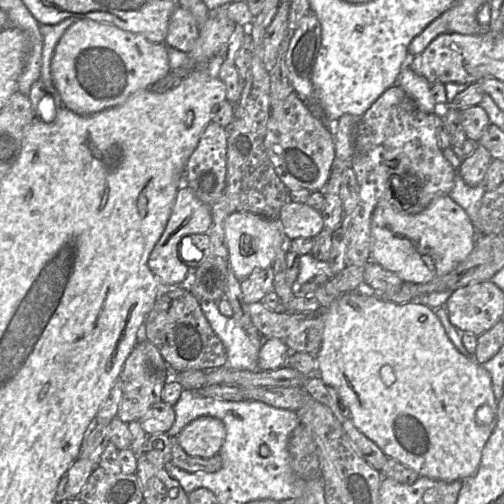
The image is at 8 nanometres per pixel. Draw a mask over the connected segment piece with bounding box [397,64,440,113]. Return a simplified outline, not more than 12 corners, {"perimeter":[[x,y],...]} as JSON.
{"perimeter":[[404,65],[397,84],[425,113],[438,113],[431,84]]}

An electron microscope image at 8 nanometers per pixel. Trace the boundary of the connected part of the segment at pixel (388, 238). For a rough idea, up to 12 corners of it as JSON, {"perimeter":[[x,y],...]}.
{"perimeter":[[449,195],[418,214],[379,201],[371,260],[428,283],[472,252],[477,230]]}

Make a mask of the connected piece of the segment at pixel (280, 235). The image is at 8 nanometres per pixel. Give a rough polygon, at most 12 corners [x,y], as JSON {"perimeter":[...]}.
{"perimeter":[[249,212],[225,219],[229,268],[240,281],[272,267],[285,234]]}

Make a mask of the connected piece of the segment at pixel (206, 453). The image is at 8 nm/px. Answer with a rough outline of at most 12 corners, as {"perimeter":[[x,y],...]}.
{"perimeter":[[220,419],[187,424],[177,441],[189,456],[211,458],[225,435]]}

